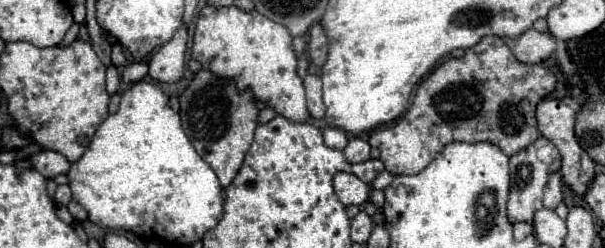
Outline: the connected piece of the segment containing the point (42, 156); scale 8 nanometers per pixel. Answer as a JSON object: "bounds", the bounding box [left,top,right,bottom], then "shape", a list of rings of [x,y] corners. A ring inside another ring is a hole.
{"bounds":[26,151,70,179],"shape":[[[38,151],[36,155],[28,155],[26,159],[46,179],[54,179],[56,175],[68,173],[68,169],[70,169],[68,159],[56,151]]]}

